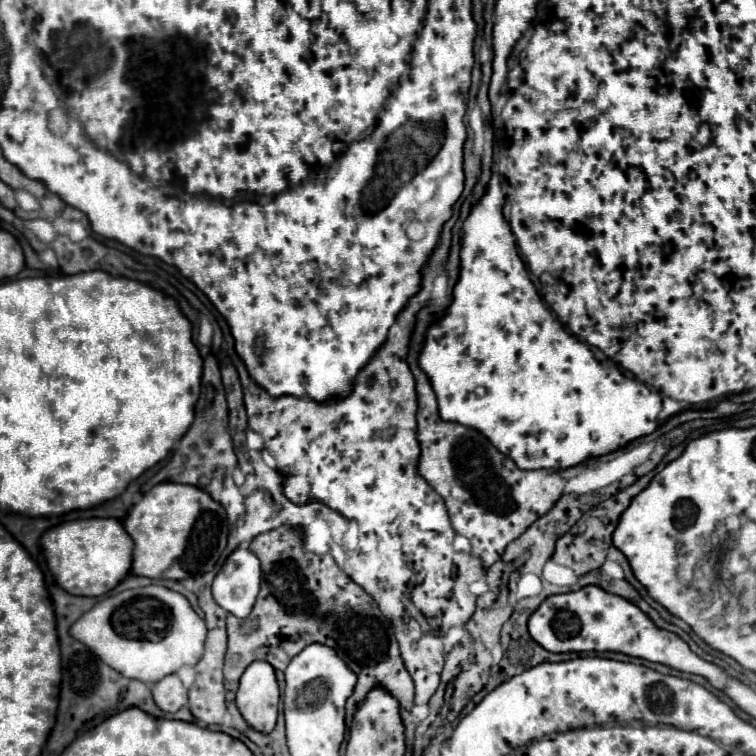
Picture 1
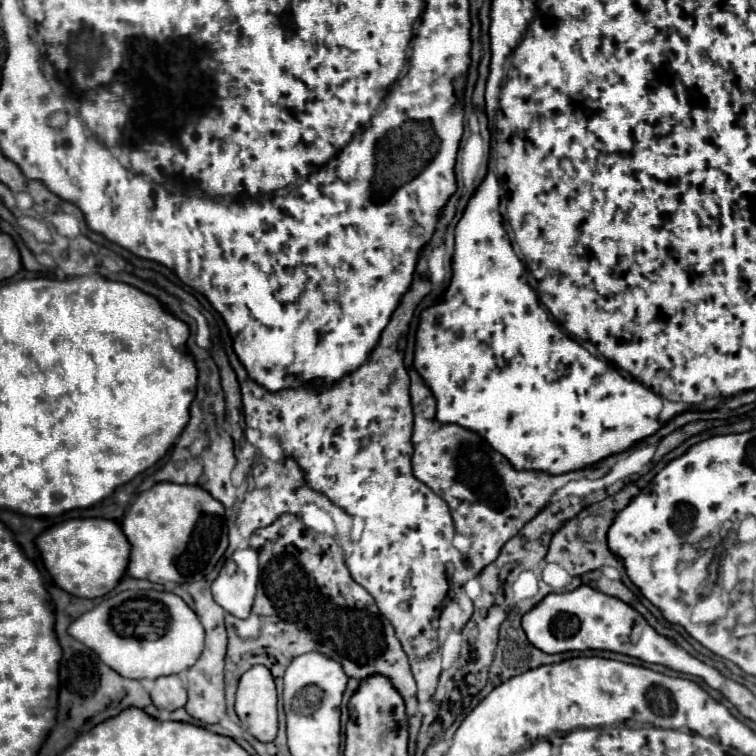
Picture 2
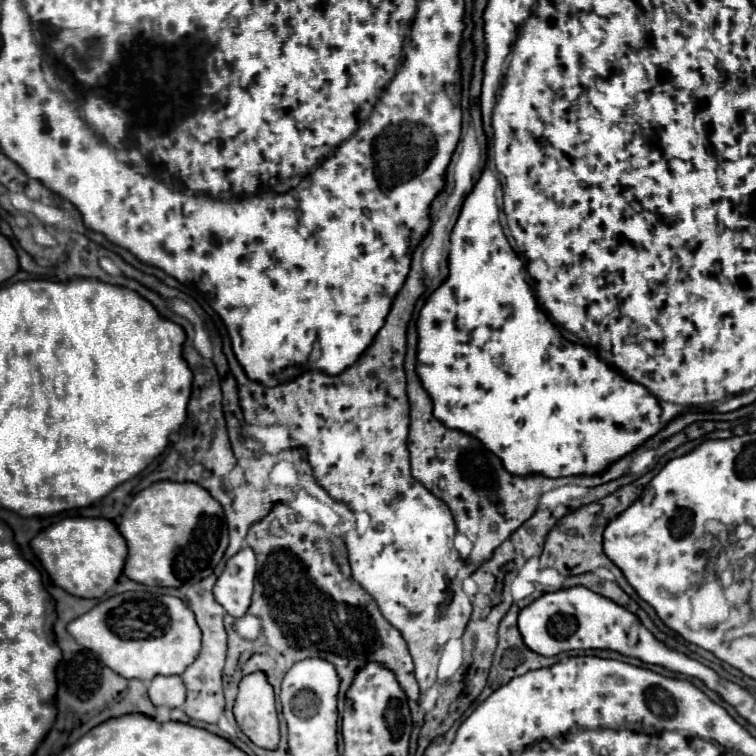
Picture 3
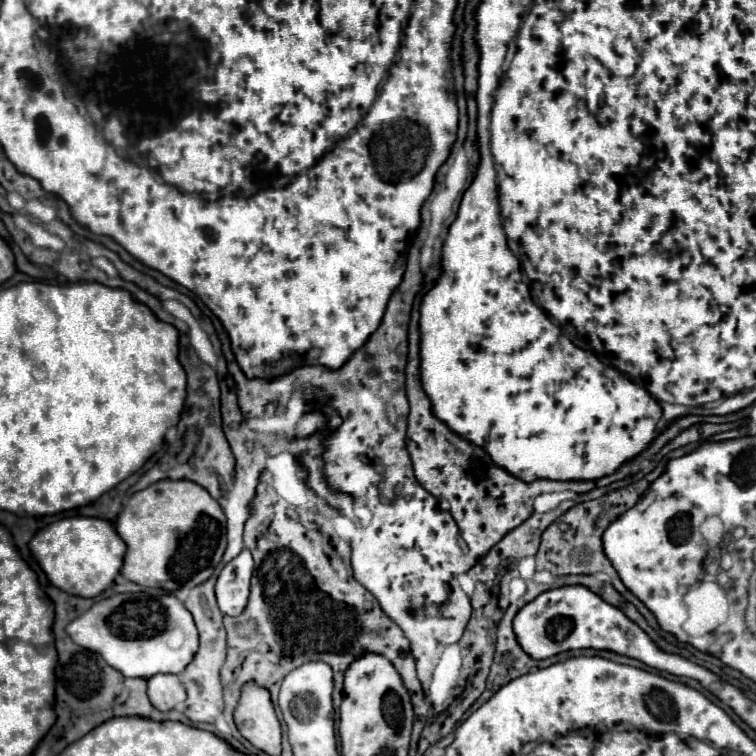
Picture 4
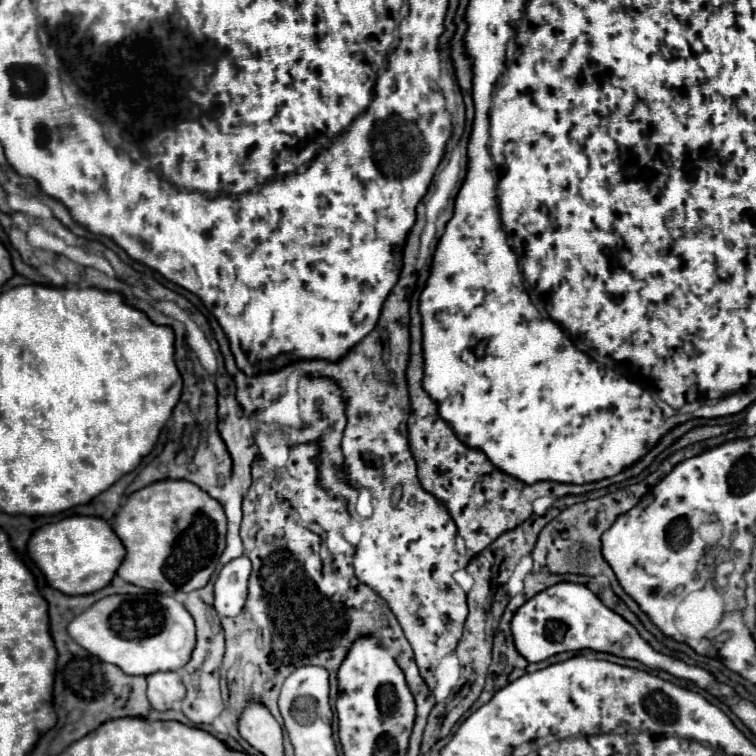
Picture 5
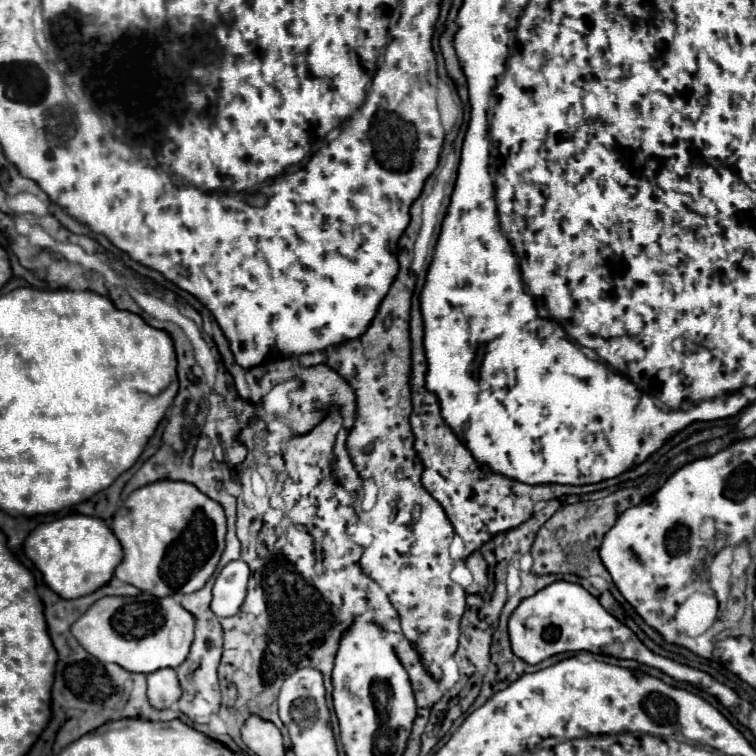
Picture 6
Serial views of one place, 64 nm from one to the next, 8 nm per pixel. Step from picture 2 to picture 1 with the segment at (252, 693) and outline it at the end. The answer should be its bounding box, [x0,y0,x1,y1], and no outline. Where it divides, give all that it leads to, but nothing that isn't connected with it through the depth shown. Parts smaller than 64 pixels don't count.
[236,660,280,732]

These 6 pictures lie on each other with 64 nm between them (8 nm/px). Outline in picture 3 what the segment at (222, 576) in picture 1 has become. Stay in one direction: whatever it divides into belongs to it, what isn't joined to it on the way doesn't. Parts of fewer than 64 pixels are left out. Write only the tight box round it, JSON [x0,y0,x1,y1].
[214,548,256,618]

